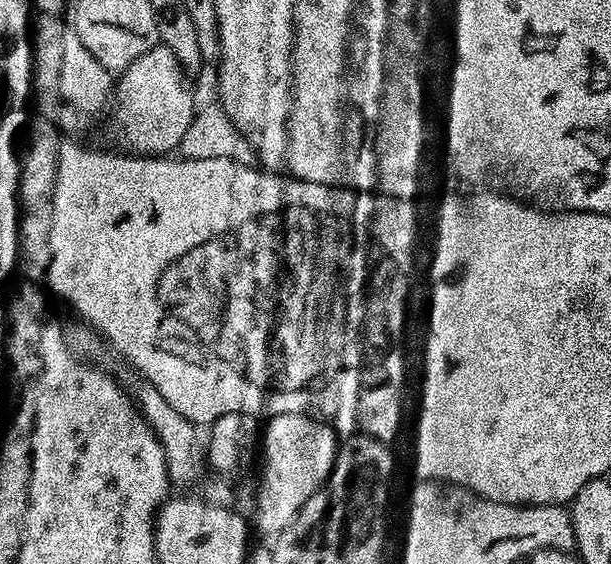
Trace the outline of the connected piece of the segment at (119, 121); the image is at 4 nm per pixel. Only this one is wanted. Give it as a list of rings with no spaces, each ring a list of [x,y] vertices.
[[[156,45],[133,61],[118,76],[117,86],[113,91],[113,110],[111,115],[111,139],[116,143],[120,152],[128,155],[144,157],[167,157],[181,145],[181,137],[185,137],[189,125],[197,110],[195,91],[191,88],[192,80],[181,69],[177,57],[173,57],[173,49]]]

